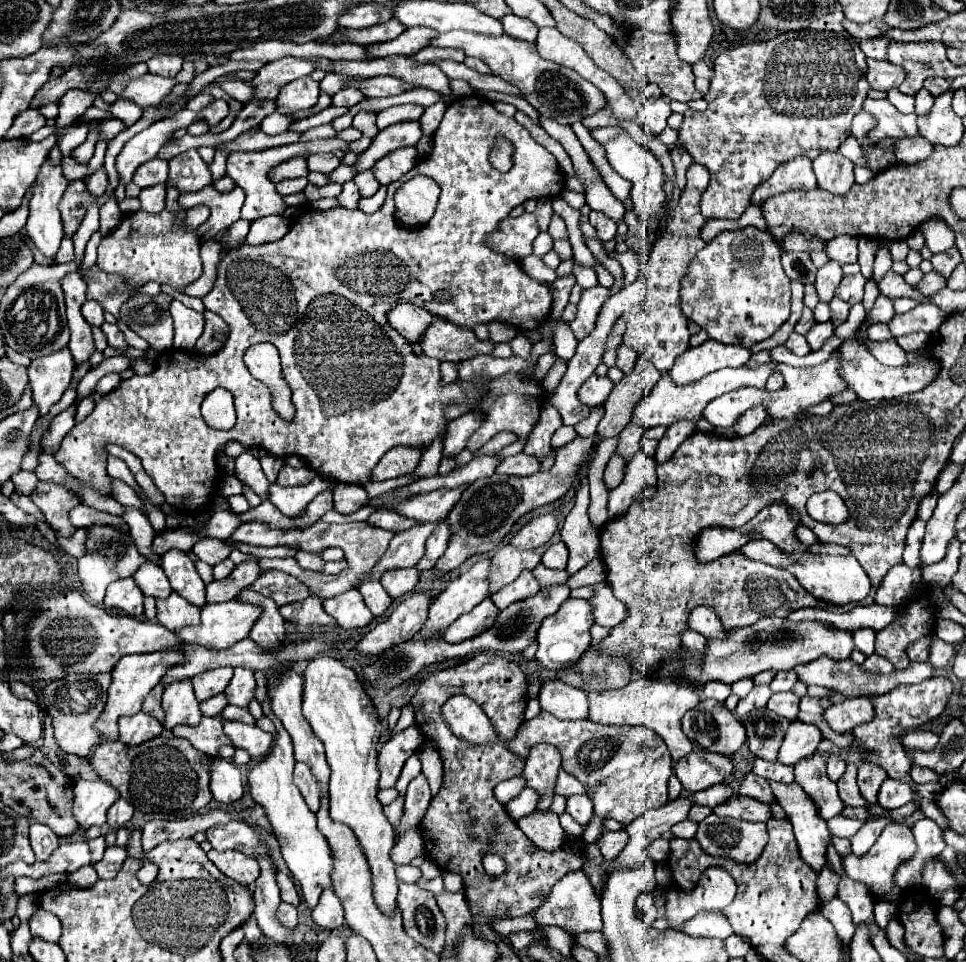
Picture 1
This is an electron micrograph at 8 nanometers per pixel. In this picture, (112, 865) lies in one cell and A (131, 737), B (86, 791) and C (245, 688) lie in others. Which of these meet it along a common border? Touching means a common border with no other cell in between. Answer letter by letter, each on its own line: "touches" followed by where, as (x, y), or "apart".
A: apart
B: apart
C: apart

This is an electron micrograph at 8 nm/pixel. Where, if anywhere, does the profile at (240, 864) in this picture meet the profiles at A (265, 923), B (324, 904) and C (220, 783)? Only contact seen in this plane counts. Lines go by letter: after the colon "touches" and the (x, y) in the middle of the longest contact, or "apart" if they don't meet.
A: touches (259, 873)
B: apart
C: apart

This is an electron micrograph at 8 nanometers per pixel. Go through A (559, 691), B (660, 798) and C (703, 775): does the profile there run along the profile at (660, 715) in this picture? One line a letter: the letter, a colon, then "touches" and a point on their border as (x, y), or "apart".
A: touches (587, 704)
B: touches (636, 725)
C: touches (682, 756)

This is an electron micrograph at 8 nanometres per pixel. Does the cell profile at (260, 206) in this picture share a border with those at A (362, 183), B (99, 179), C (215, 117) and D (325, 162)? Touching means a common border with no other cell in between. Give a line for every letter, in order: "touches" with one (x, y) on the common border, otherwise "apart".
A: apart
B: apart
C: apart
D: touches (319, 151)

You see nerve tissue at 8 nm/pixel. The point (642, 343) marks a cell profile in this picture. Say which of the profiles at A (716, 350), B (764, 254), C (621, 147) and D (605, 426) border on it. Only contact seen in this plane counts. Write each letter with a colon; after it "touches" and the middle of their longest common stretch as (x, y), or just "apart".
A: touches (675, 360)
B: touches (681, 281)
C: touches (664, 216)
D: touches (651, 362)

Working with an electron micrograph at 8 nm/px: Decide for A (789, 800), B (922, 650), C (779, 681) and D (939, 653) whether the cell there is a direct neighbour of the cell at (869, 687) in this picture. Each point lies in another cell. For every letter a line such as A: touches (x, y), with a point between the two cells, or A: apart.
A: apart
B: touches (920, 662)
C: touches (795, 674)
D: touches (933, 666)

